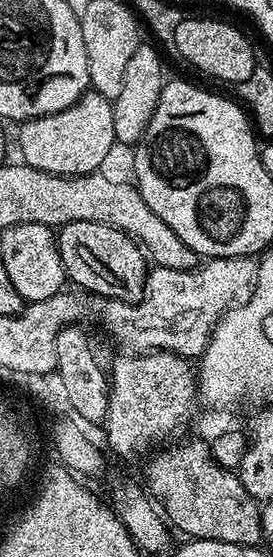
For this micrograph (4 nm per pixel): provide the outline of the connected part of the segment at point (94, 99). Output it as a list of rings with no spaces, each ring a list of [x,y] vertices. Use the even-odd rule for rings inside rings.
[[[94,92],[81,95],[68,110],[29,118],[18,127],[19,154],[24,163],[41,172],[74,176],[94,174],[117,146],[113,132],[112,99]]]

